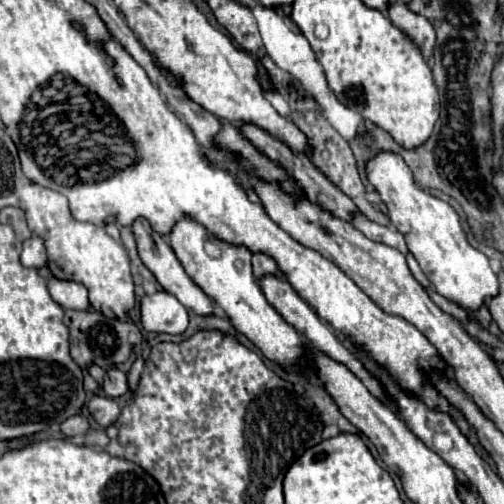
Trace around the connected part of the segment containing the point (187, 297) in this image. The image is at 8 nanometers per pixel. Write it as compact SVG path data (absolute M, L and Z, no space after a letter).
M138 219L138 223L134 223L132 227L134 235L136 235L136 243L138 243L138 253L142 263L154 273L156 281L168 291L172 293L188 311L194 311L196 315L214 315L214 305L212 299L186 275L184 267L180 265L180 261L176 259L172 247L168 245L168 241L162 235L154 235L154 231L150 231L150 225L144 219Z

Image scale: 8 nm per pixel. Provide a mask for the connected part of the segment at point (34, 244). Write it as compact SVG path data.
M30 237L24 241L22 253L20 253L20 263L24 267L44 267L46 265L46 247L40 237Z

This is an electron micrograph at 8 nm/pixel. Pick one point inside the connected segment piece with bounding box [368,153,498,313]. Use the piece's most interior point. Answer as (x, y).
(459, 272)

